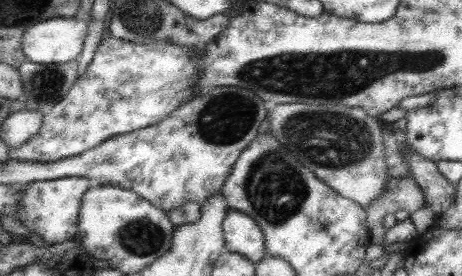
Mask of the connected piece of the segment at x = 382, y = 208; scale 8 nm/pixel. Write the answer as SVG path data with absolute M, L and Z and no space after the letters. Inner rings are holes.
M411 177L389 178L382 194L366 206L365 227L368 231L369 244L382 244L386 234L386 229L382 227L382 219L386 214L393 214L397 210L411 214L424 206L422 191Z

